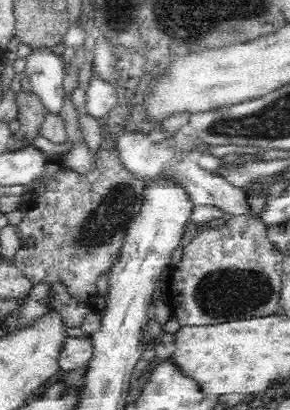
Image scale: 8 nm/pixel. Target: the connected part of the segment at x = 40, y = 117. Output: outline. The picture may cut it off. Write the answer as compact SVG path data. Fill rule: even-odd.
M22 91L16 93L16 105L18 106L18 122L20 131L24 134L24 140L33 140L40 131L47 110L43 107L36 93Z

